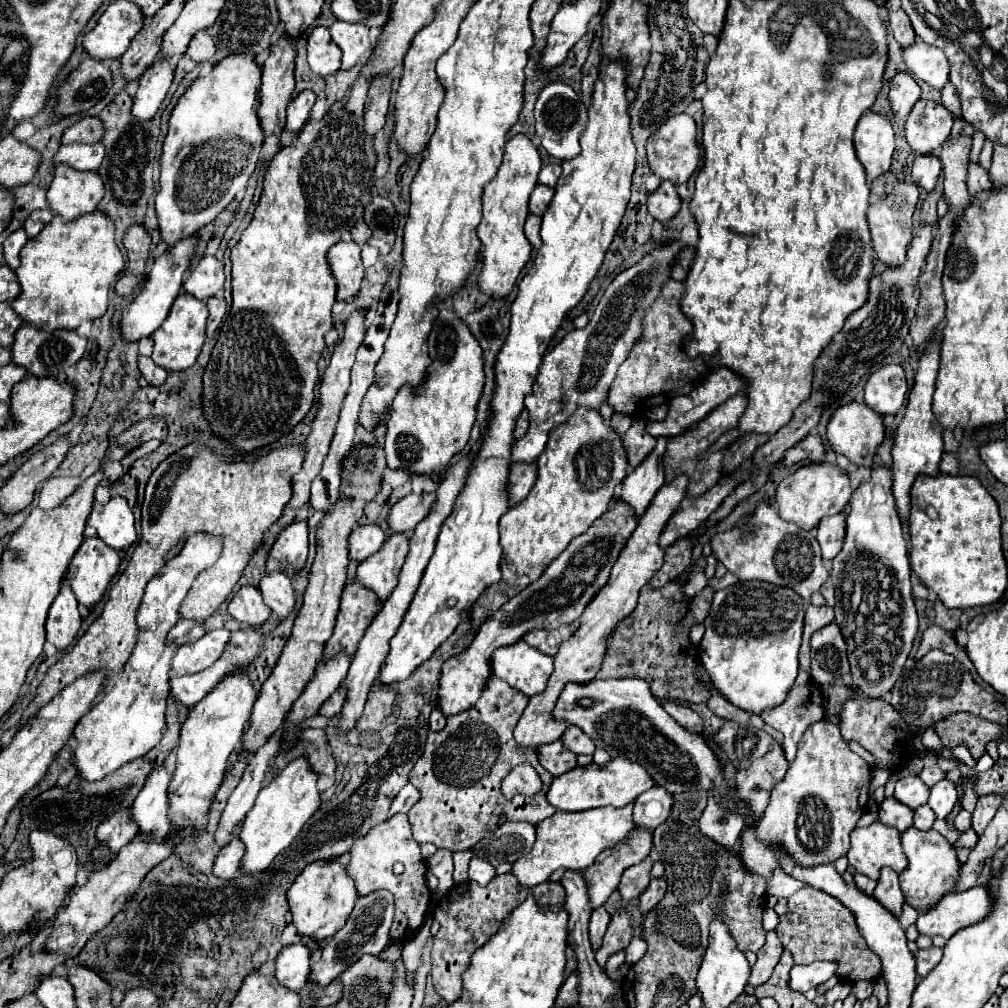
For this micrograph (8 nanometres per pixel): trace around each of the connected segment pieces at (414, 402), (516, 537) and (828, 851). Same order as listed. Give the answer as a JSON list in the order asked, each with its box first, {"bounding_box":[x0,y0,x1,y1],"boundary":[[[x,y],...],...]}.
[{"bounding_box":[385,303,485,481],"boundary":[[[445,303],[439,305],[439,317],[429,335],[429,355],[431,365],[417,395],[413,397],[411,389],[403,387],[393,401],[387,421],[385,455],[389,469],[403,469],[409,475],[423,475],[437,481],[449,461],[469,441],[485,377],[479,343],[453,307]]]},{"bounding_box":[471,407,627,623],"boundary":[[[579,407],[563,427],[559,425],[557,429],[551,431],[551,437],[547,441],[547,447],[543,455],[539,455],[537,461],[537,481],[531,489],[531,493],[515,507],[511,507],[499,521],[499,531],[501,531],[501,549],[503,549],[503,559],[501,559],[501,581],[487,587],[487,591],[475,601],[471,609],[471,617],[477,623],[483,623],[491,613],[495,613],[501,605],[505,605],[513,595],[523,591],[527,585],[537,581],[543,573],[543,569],[557,559],[563,549],[571,543],[571,539],[583,535],[593,521],[597,521],[609,507],[613,499],[613,489],[617,483],[621,483],[627,475],[627,455],[623,449],[621,437],[601,419],[597,411],[587,411]]]},{"bounding_box":[739,721,871,881],"boundary":[[[827,721],[813,723],[801,737],[797,757],[789,765],[789,771],[773,791],[771,791],[771,803],[767,805],[761,821],[753,829],[745,829],[739,839],[739,857],[743,867],[749,873],[761,875],[765,881],[771,879],[773,871],[779,869],[779,859],[775,851],[787,851],[795,863],[803,867],[817,867],[819,863],[835,863],[839,857],[847,855],[849,851],[849,833],[855,829],[859,817],[867,809],[869,801],[869,779],[871,779],[871,767],[865,759],[861,759],[857,753],[849,749],[849,745],[843,741],[839,727]]]}]

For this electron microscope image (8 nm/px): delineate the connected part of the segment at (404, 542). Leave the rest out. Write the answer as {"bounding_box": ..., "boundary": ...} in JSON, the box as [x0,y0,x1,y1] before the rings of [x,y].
{"bounding_box":[357,533,409,603],"boundary":[[[405,533],[391,535],[383,549],[357,567],[357,583],[375,591],[377,599],[383,603],[397,585],[397,575],[403,567],[403,561],[409,551],[409,537]]]}

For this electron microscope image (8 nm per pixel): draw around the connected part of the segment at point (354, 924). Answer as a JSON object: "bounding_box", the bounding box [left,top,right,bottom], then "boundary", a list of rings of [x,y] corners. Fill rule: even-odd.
{"bounding_box":[311,889,395,985],"boundary":[[[379,889],[379,891],[373,891],[371,895],[359,897],[357,903],[355,903],[353,913],[347,919],[347,923],[327,941],[327,945],[323,947],[321,959],[317,963],[313,963],[311,981],[319,983],[319,985],[327,985],[333,979],[337,979],[339,973],[343,973],[361,955],[381,953],[391,943],[389,931],[391,931],[391,923],[393,923],[393,913],[395,913],[395,899],[389,891]]]}

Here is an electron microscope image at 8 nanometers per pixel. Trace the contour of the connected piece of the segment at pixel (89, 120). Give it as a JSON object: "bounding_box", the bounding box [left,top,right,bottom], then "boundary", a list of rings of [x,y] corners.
{"bounding_box":[63,117,105,143],"boundary":[[[83,117],[63,133],[63,143],[95,143],[101,141],[105,125],[99,117]]]}

